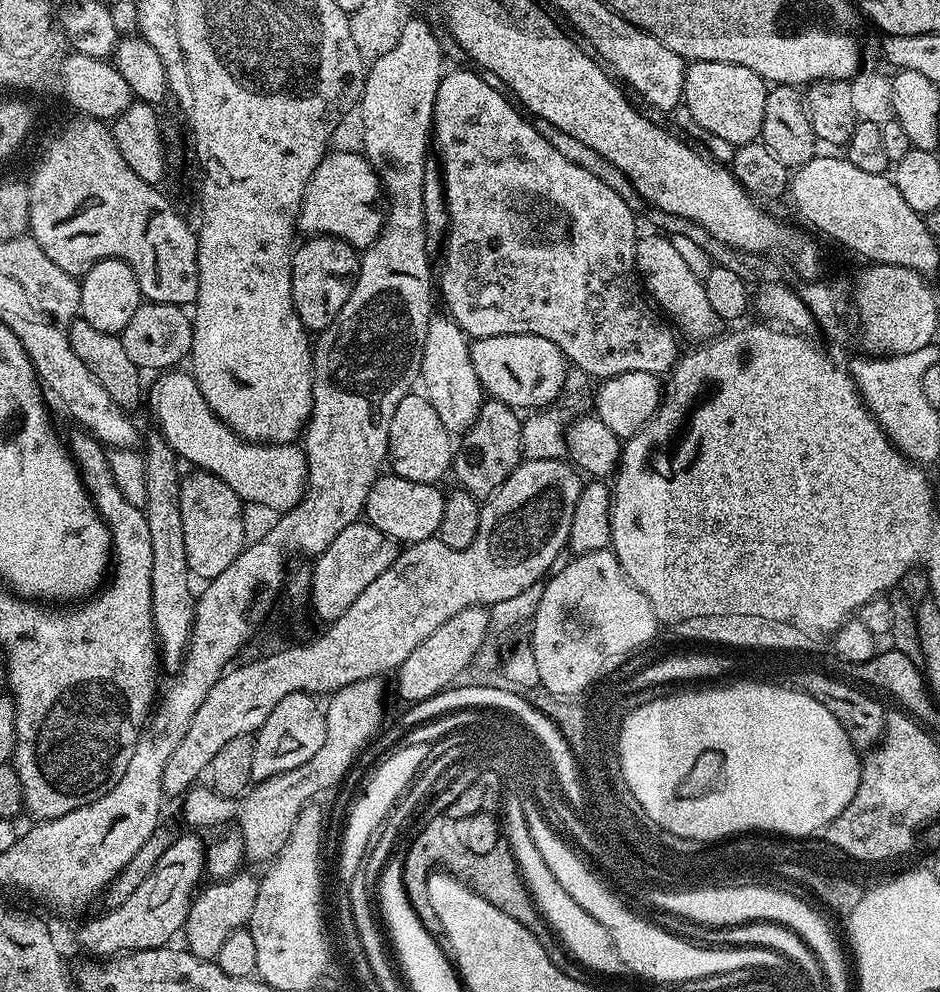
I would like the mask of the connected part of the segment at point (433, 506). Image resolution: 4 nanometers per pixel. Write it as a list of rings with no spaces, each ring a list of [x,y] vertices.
[[[393,474],[381,475],[366,498],[364,516],[367,523],[373,524],[378,530],[382,530],[382,534],[401,545],[431,540],[440,531],[444,509],[445,493],[438,489],[440,488],[436,484],[407,481],[406,478]]]

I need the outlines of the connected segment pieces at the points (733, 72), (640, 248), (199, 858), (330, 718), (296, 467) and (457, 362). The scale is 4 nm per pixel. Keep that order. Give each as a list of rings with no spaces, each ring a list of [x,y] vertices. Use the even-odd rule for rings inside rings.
[[[701,60],[691,61],[684,69],[684,99],[683,107],[690,110],[694,122],[698,126],[710,130],[717,138],[730,142],[737,146],[742,144],[754,144],[760,140],[762,130],[762,114],[766,114],[766,98],[768,97],[769,85],[766,81],[754,74],[746,66],[734,66],[730,62],[702,62]]]
[[[656,234],[646,237],[643,235],[636,243],[635,256],[636,269],[645,291],[675,331],[690,340],[696,340],[692,342],[713,339],[719,331],[717,328],[720,327],[720,321],[709,313],[708,304],[702,300],[702,280],[690,271],[690,266],[674,248],[671,239]]]
[[[196,834],[177,835],[176,840],[158,858],[158,866],[122,906],[109,908],[101,920],[92,920],[80,928],[80,944],[92,958],[111,958],[125,952],[162,948],[173,943],[183,929],[194,893],[201,887],[200,875],[206,872],[206,844]]]
[[[381,677],[362,679],[331,693],[325,705],[326,737],[322,747],[309,762],[294,770],[257,781],[237,803],[236,823],[243,838],[245,857],[251,861],[269,861],[279,854],[287,835],[296,825],[301,810],[326,790],[335,789],[347,776],[358,755],[371,743],[383,725],[384,683]]]
[[[168,370],[157,376],[160,377],[153,382],[152,389],[149,392],[147,389],[146,404],[148,400],[148,408],[156,419],[155,427],[181,461],[189,460],[193,469],[222,478],[222,482],[226,482],[226,486],[230,486],[230,490],[234,490],[234,494],[238,494],[241,501],[249,505],[265,504],[270,511],[276,512],[275,514],[283,514],[300,504],[304,488],[308,485],[308,463],[304,449],[299,443],[266,444],[243,439],[237,436],[234,430],[227,428],[216,417],[214,410],[210,410],[206,398],[202,398],[202,390],[198,390],[198,382],[192,377],[191,371]]]
[[[433,315],[428,321],[426,330],[426,342],[422,350],[422,362],[420,363],[420,380],[422,381],[422,392],[434,406],[435,413],[442,420],[442,424],[451,434],[463,434],[470,426],[474,426],[474,418],[478,418],[478,410],[483,406],[486,399],[484,389],[480,387],[478,376],[474,372],[474,362],[471,358],[469,348],[469,337],[465,336],[457,324],[447,315]]]

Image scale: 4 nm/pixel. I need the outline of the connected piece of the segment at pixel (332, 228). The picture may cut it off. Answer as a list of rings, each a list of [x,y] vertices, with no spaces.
[[[329,150],[325,152],[322,162],[318,162],[314,174],[310,174],[310,182],[306,186],[300,203],[298,228],[305,237],[333,236],[339,240],[345,240],[352,248],[363,250],[369,248],[378,238],[384,225],[384,213],[380,180],[376,177],[376,172],[366,157],[359,151],[335,152],[335,150]]]

